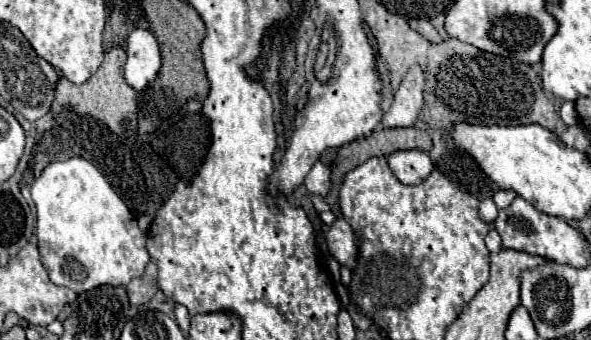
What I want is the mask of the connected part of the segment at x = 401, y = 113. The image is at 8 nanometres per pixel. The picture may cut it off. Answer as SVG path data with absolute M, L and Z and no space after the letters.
M412 67L404 77L404 81L400 83L392 107L382 119L382 127L384 129L412 127L414 121L418 119L420 107L424 105L422 91L424 91L424 73L420 67Z

